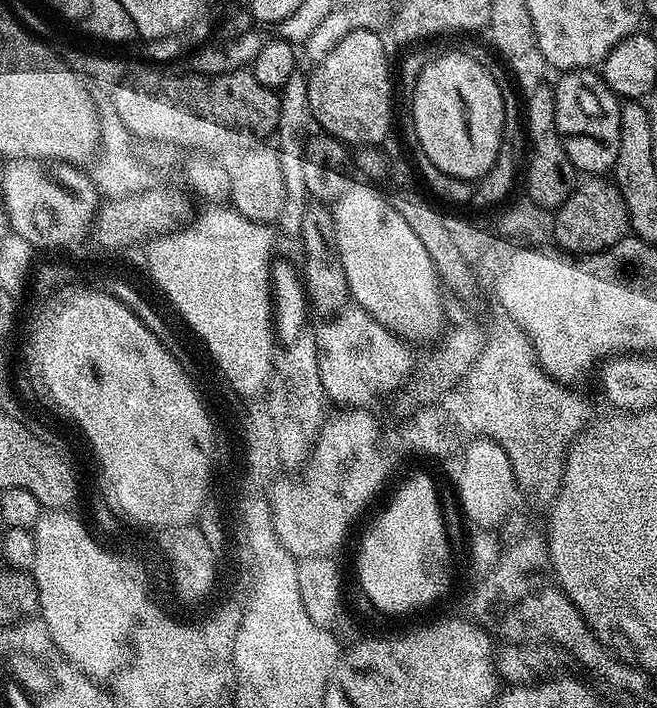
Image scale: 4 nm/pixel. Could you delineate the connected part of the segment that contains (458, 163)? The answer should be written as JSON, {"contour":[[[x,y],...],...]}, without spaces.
{"contour":[[[448,52],[437,60],[429,59],[416,78],[416,86],[411,93],[412,124],[416,127],[415,143],[426,150],[426,158],[451,176],[457,176],[469,182],[479,181],[494,166],[496,155],[502,142],[504,129],[504,103],[502,90],[492,76],[489,65],[479,64],[472,56],[464,52]]]}

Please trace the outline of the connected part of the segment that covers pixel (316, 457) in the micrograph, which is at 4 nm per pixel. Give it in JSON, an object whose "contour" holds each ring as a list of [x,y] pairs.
{"contour":[[[365,407],[346,408],[339,412],[342,413],[327,419],[322,425],[304,466],[306,478],[280,478],[271,486],[268,494],[276,539],[297,559],[327,555],[334,551],[332,549],[345,538],[357,512],[367,504],[394,468],[392,452],[382,452],[381,447],[385,441],[374,428],[374,420],[368,410]]]}

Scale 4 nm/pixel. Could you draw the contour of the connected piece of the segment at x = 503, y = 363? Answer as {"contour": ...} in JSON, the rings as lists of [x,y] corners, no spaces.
{"contour":[[[517,328],[509,329],[493,337],[491,335],[466,375],[442,398],[421,408],[409,419],[406,440],[424,454],[444,456],[450,450],[461,449],[471,440],[488,437],[506,450],[516,485],[523,493],[526,491],[534,496],[550,498],[559,491],[568,450],[591,423],[592,414],[587,400],[580,393],[572,386],[555,381],[540,368],[529,337]]]}

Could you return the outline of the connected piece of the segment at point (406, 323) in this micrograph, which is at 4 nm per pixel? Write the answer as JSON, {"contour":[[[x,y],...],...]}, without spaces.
{"contour":[[[368,182],[363,183],[352,183],[346,194],[335,200],[331,209],[336,249],[342,258],[342,270],[346,270],[349,297],[359,307],[366,309],[379,324],[395,332],[401,340],[409,341],[413,345],[424,344],[432,339],[435,341],[445,328],[444,300],[440,297],[442,285],[439,276],[436,275],[434,262],[430,254],[426,254],[426,246],[422,246],[418,234],[410,230],[410,222],[405,222],[402,214],[394,210],[391,199],[376,189],[379,187]]]}

